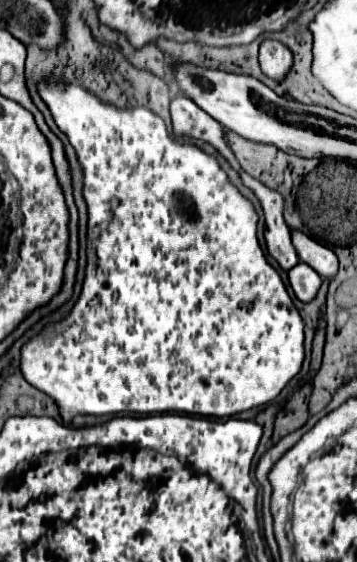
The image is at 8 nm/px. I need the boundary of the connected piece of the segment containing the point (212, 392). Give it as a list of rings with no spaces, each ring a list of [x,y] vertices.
[[[58,81],[38,83],[38,91],[60,131],[64,131],[76,149],[78,161],[84,169],[84,199],[88,203],[88,236],[96,250],[96,261],[90,259],[85,270],[84,282],[78,303],[70,317],[58,325],[50,325],[38,337],[32,337],[22,347],[22,373],[30,385],[50,395],[64,417],[70,421],[78,413],[88,415],[114,415],[122,411],[132,413],[188,413],[202,417],[232,417],[240,411],[270,403],[286,387],[286,383],[300,371],[304,361],[304,323],[298,309],[292,305],[286,287],[276,269],[266,261],[264,251],[256,239],[258,215],[252,203],[230,185],[226,173],[214,157],[194,145],[182,145],[166,131],[164,121],[150,109],[116,109],[102,103],[90,91],[78,85],[62,85]]]

